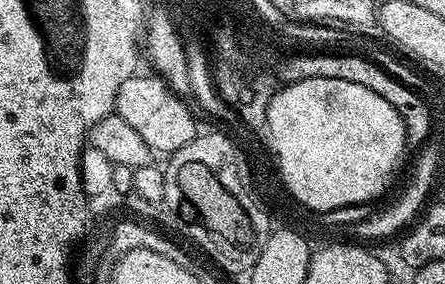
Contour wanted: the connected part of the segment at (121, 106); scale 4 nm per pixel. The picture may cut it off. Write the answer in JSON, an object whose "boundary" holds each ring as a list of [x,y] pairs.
{"boundary":[[[135,74],[131,78],[127,78],[123,82],[123,86],[119,86],[115,105],[116,115],[121,116],[123,122],[127,122],[127,126],[131,126],[131,130],[135,130],[135,134],[139,134],[139,138],[143,138],[143,142],[147,142],[147,146],[152,148],[154,153],[172,154],[177,152],[198,135],[199,128],[193,121],[188,106],[181,101],[184,99],[174,92],[160,75],[141,75]]]}

